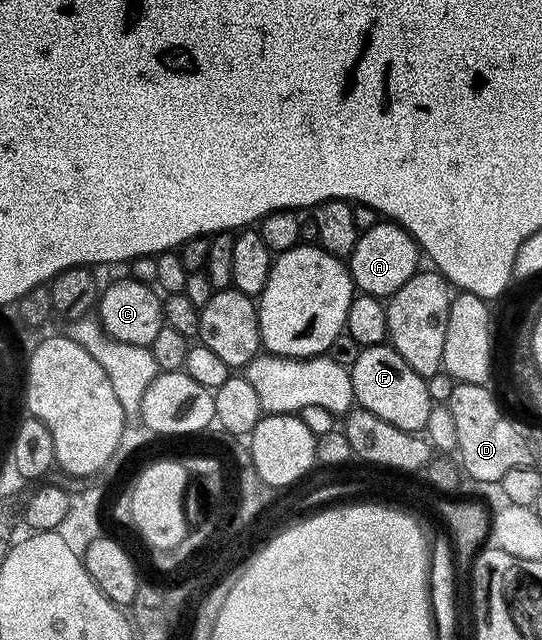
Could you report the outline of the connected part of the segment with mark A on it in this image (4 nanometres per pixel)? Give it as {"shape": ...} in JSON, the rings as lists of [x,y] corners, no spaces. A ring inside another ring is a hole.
{"shape":[[[380,222],[372,226],[372,230],[359,235],[354,252],[348,258],[350,279],[353,280],[354,287],[359,293],[388,298],[419,271],[418,256],[420,260],[418,243],[399,224]]]}

